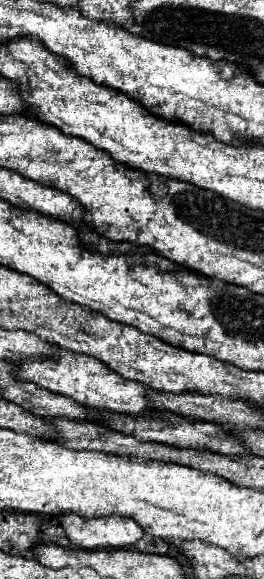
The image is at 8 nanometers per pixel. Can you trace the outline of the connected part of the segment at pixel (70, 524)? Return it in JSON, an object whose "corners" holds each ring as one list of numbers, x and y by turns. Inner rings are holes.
{"corners":[[66,514,60,518,66,536,86,550,118,550,136,544,144,532,132,518,106,516,106,518,80,518]]}

